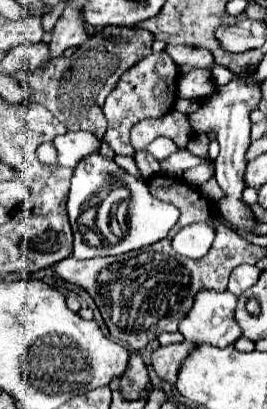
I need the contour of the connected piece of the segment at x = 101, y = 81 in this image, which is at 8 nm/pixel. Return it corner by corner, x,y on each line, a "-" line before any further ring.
105,27
99,29
91,39
87,39
71,57
59,57
47,71
29,71
27,85
33,89
33,103
49,109
67,129
71,131
89,131
101,143
105,143
105,127
103,119
103,103
105,97
115,89
115,83
121,75
131,69
137,61
151,53
153,35
143,29
131,27

